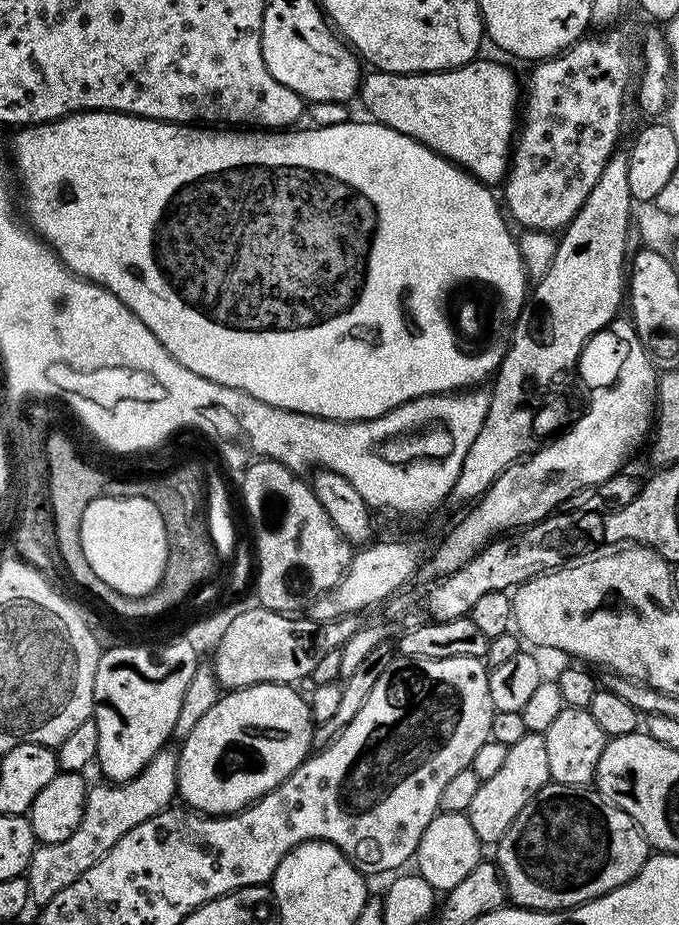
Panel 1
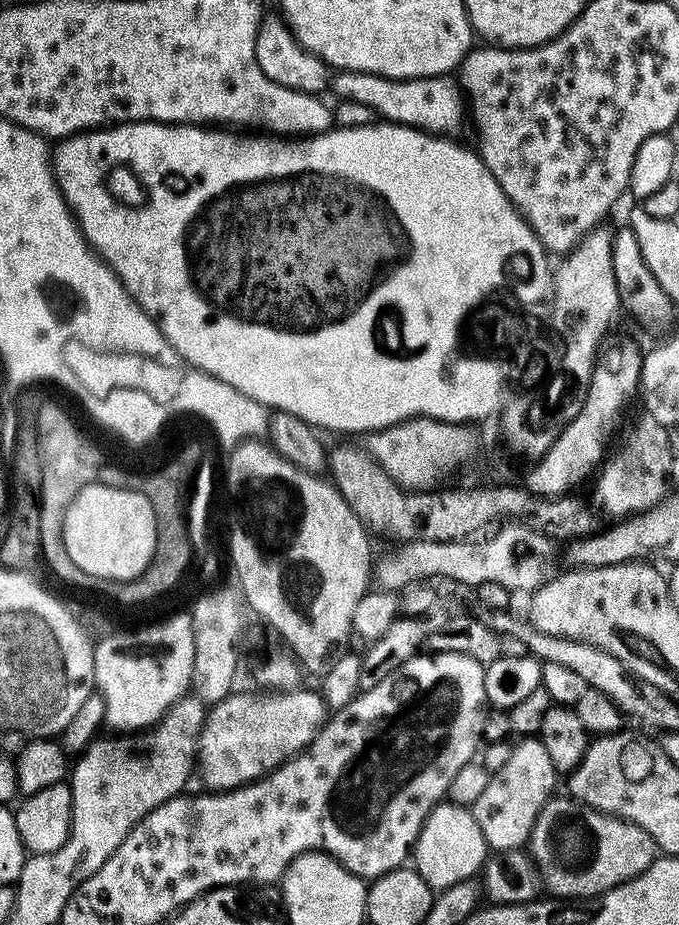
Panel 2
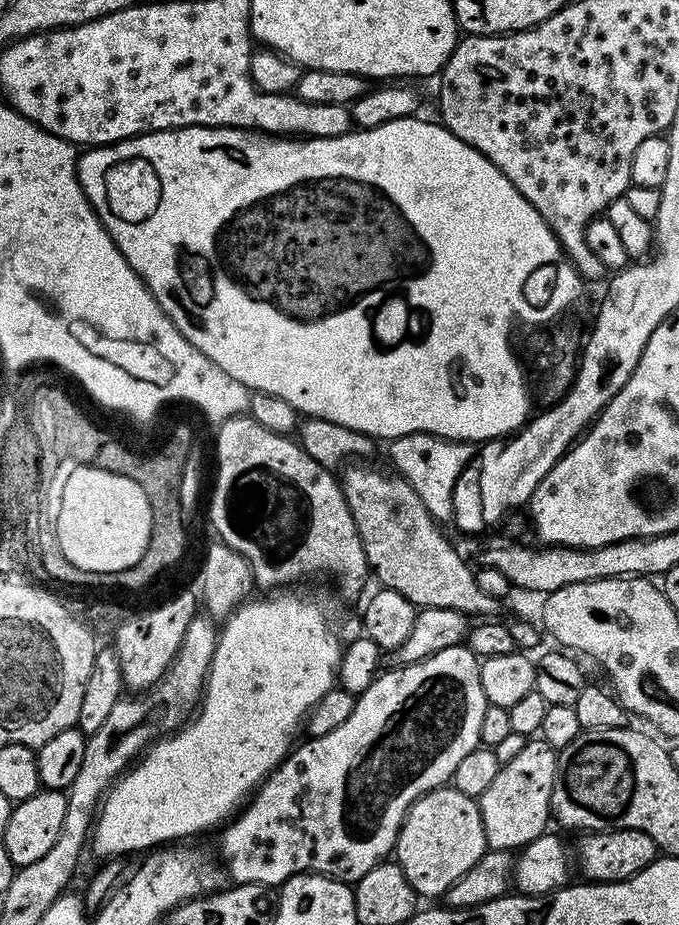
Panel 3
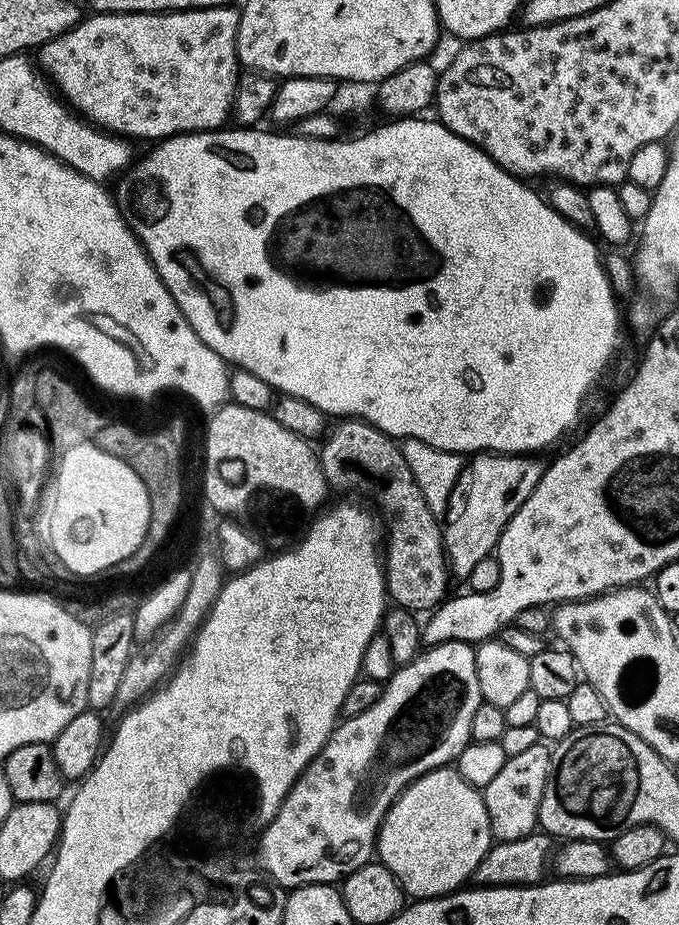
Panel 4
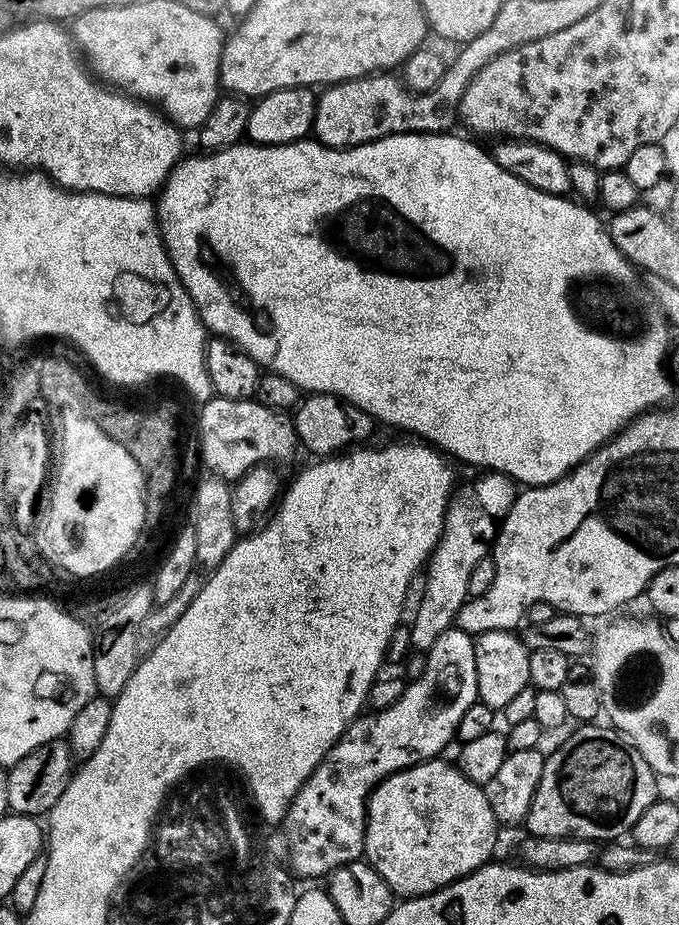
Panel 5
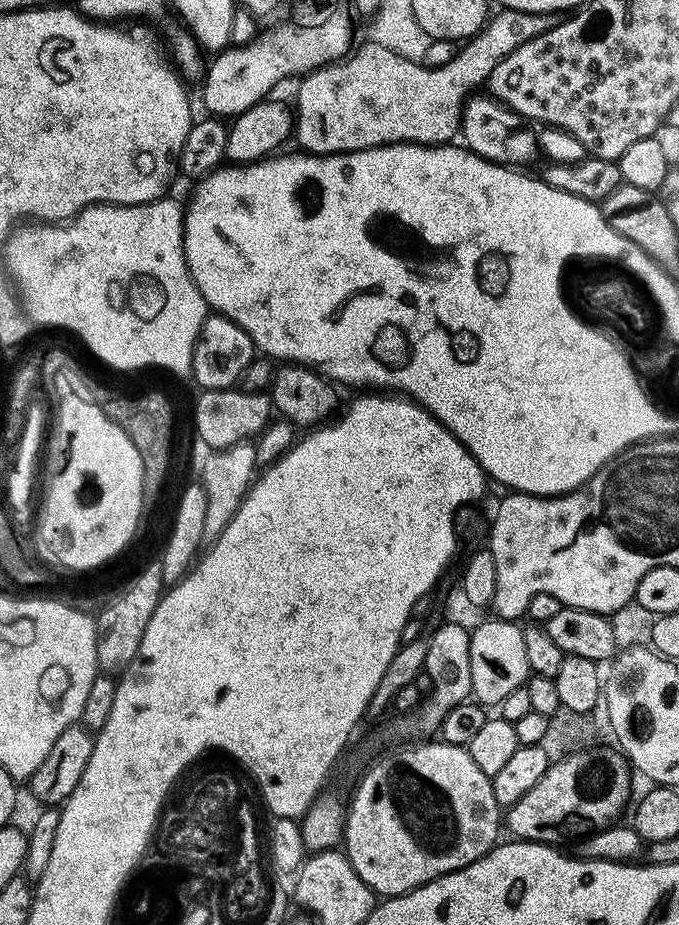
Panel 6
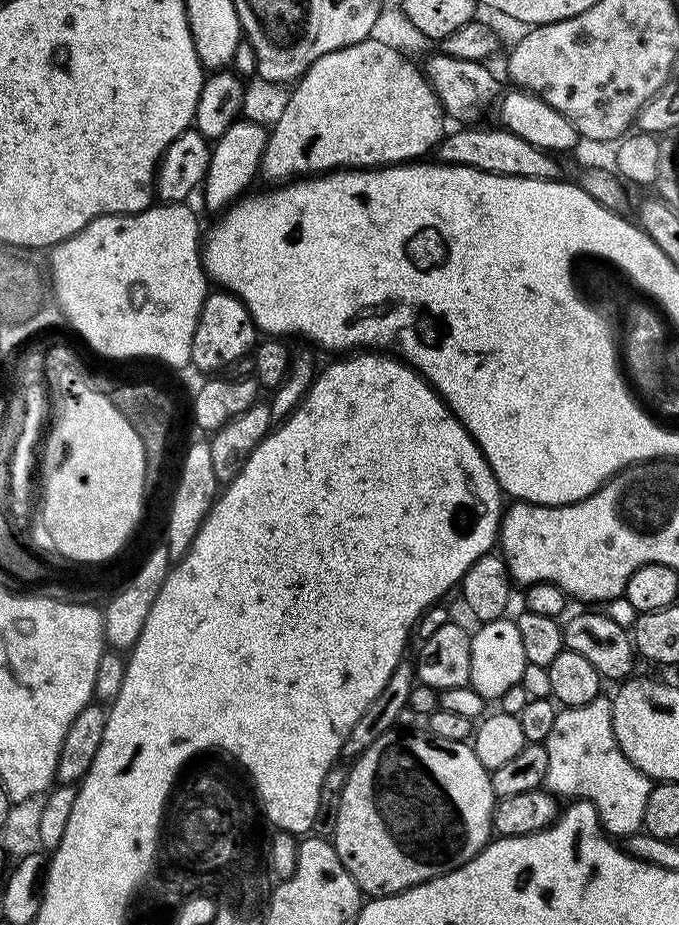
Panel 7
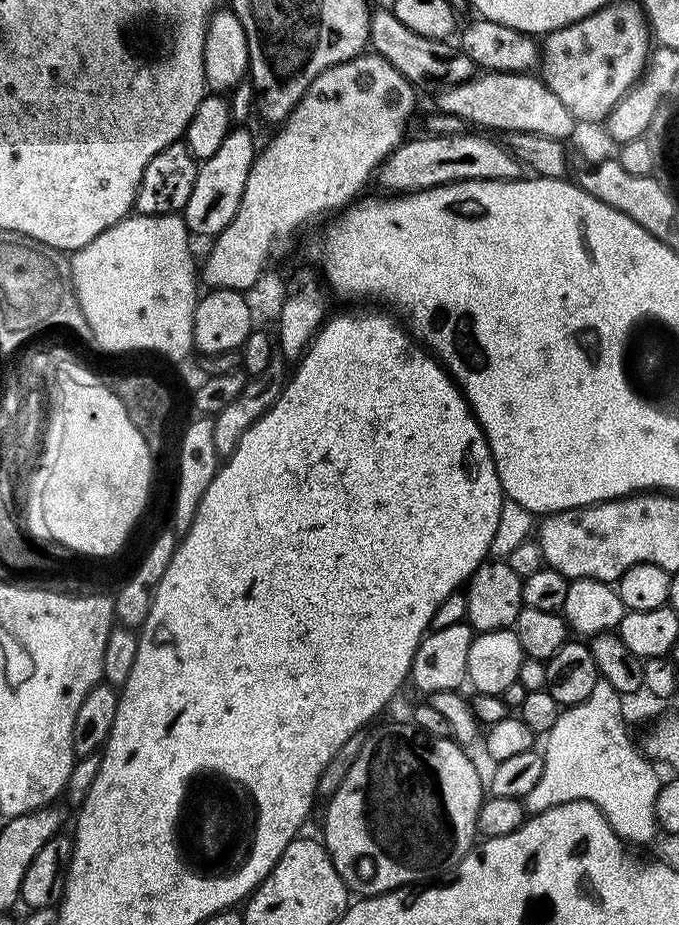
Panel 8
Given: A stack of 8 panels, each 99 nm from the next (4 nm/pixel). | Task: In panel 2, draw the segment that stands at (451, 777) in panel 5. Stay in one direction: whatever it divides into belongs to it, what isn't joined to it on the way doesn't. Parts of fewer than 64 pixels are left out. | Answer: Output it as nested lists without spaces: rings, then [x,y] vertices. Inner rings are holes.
[[[441,802],[432,809],[416,838],[415,846],[410,850],[410,860],[417,874],[433,890],[473,879],[489,855],[488,843],[482,838],[482,830],[478,830],[478,822],[471,811],[463,804],[451,802]]]

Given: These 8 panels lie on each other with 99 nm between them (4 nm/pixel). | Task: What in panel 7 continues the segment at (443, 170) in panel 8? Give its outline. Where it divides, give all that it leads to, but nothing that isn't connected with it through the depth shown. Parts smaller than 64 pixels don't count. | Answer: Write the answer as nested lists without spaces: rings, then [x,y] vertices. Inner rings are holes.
[[[464,126],[461,132],[449,131],[444,139],[436,145],[434,156],[441,164],[461,164],[477,168],[499,176],[517,176],[523,180],[560,180],[560,164],[555,155],[526,142],[518,134],[509,132],[503,126],[496,128],[476,128],[480,126]]]

